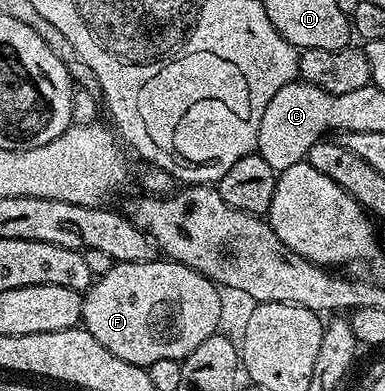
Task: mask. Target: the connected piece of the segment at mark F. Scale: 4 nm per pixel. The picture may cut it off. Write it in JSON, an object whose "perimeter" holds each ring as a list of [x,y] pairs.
{"perimeter":[[[157,257],[151,263],[113,263],[110,273],[99,276],[87,291],[83,292],[81,320],[88,330],[106,349],[124,361],[147,368],[154,361],[167,359],[183,360],[202,341],[221,330],[220,314],[224,303],[220,300],[221,288],[212,280],[198,273],[193,267],[174,263],[164,257]]]}

